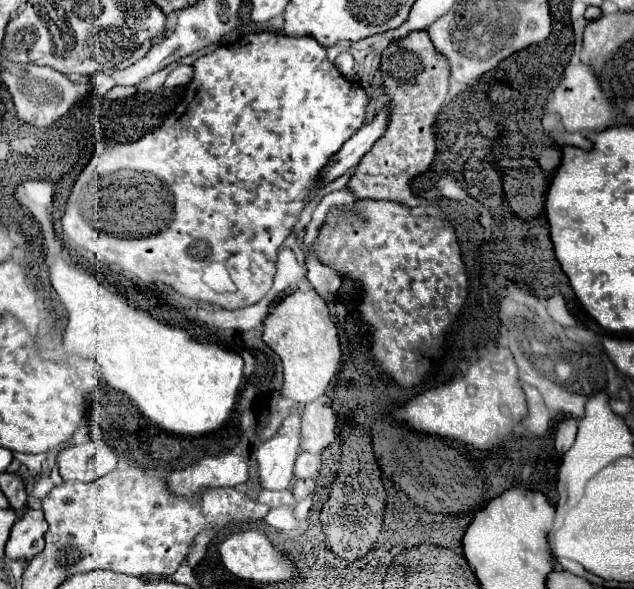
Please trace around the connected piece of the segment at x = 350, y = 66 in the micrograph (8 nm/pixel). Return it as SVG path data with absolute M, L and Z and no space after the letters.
M342 52L336 60L334 60L334 64L336 64L336 68L340 68L340 72L342 72L342 76L346 76L346 78L354 78L356 74L354 74L354 58L348 54L348 52Z

